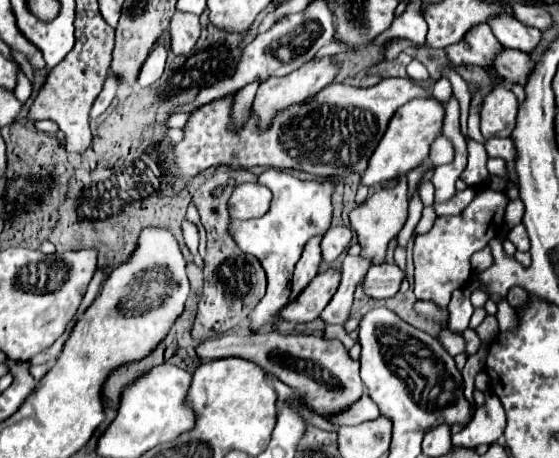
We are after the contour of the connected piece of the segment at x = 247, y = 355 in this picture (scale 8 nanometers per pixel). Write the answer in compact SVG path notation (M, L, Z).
M275 331L259 333L259 335L227 333L223 337L203 341L197 347L197 355L207 361L233 355L257 363L261 369L271 371L279 381L293 387L297 395L303 397L305 405L323 419L337 415L337 411L345 411L347 407L351 407L351 403L357 403L363 395L359 361L351 359L343 343L337 339L323 339L315 335L281 335Z

